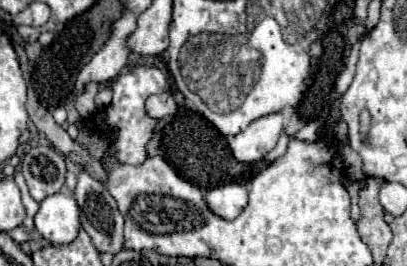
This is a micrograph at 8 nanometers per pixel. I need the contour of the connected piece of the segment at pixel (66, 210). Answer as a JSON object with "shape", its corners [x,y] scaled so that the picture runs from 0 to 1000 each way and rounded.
{"shape":[[[140,722],[115,737],[86,805],[86,872],[125,917],[170,917],[194,872],[194,782],[184,744]]]}

